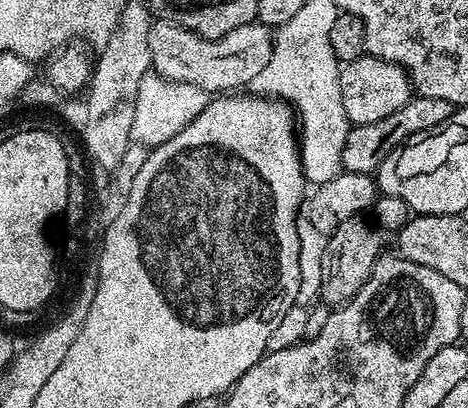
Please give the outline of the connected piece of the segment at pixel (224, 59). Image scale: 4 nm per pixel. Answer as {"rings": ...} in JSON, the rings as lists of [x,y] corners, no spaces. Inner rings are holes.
{"rings":[[[154,19],[150,22],[150,34],[148,35],[148,47],[150,48],[150,56],[152,58],[152,69],[153,72],[159,73],[159,75],[165,79],[165,81],[175,81],[176,83],[196,83],[202,90],[211,95],[221,94],[223,91],[238,91],[238,89],[243,85],[243,87],[249,86],[250,81],[252,81],[256,75],[260,74],[260,71],[263,71],[264,67],[267,66],[269,59],[272,57],[273,45],[274,45],[274,36],[271,26],[264,25],[261,23],[251,23],[245,25],[244,27],[236,27],[236,31],[232,31],[228,35],[224,35],[218,41],[213,41],[207,37],[201,37],[196,35],[192,31],[188,31],[184,27],[180,27],[176,23],[171,21],[163,21],[161,19]]]}

